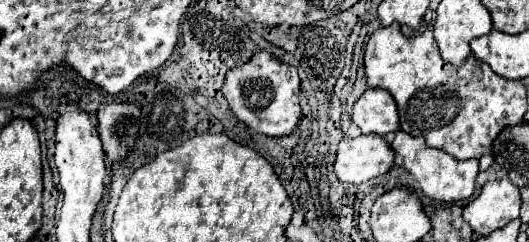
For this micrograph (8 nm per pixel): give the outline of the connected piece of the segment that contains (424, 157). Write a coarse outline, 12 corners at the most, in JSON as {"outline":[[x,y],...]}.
{"outline":[[396,132],[392,148],[420,190],[440,202],[470,198],[478,160],[456,160]]}

